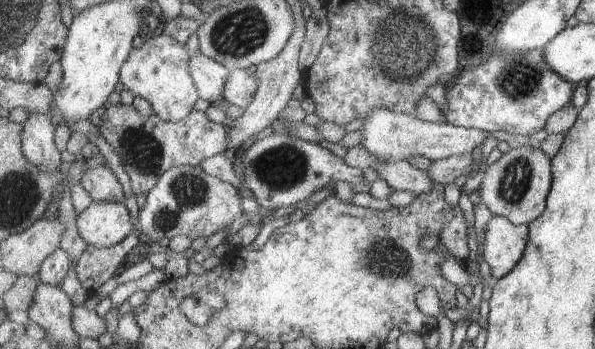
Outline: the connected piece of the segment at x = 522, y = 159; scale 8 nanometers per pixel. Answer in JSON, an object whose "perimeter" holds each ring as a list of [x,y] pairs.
{"perimeter":[[[511,148],[486,168],[480,184],[481,203],[486,204],[494,215],[504,216],[517,226],[535,222],[547,210],[547,199],[553,184],[551,158],[541,148]]]}

